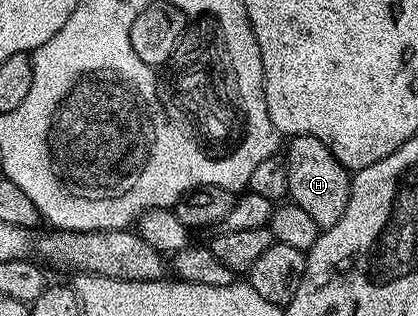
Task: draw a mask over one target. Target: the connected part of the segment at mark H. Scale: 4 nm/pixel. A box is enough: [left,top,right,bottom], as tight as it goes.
[287,136,352,230]

